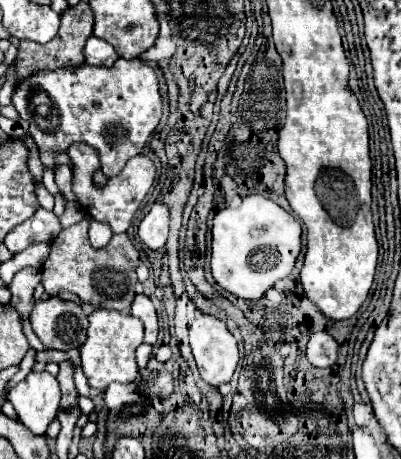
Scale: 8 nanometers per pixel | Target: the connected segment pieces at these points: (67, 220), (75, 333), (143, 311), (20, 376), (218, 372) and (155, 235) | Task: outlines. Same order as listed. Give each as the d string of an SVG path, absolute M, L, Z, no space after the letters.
M68 202L64 214L60 216L60 226L62 226L62 228L68 228L68 226L80 222L84 216L86 216L86 212L84 212L84 208L80 208L80 204Z
M46 298L34 304L30 312L30 322L46 348L72 350L80 348L86 340L88 316L86 312L68 300Z
M144 292L136 294L134 300L132 300L132 310L130 312L132 312L132 316L136 316L144 322L144 328L146 328L144 342L154 344L156 336L158 336L158 318L156 318L156 310L154 310L152 300Z
M30 348L24 358L22 359L20 363L20 370L17 372L16 375L12 377L12 379L8 382L5 396L8 394L9 390L15 386L18 382L24 380L26 376L33 370L33 367L35 365L35 354L36 351L33 348Z
M198 312L190 326L190 346L206 384L218 388L230 382L238 366L238 342L222 320Z
M154 204L150 208L150 212L144 216L144 220L138 226L138 236L140 240L150 248L150 250L158 250L164 246L166 236L168 236L168 206L164 204Z

